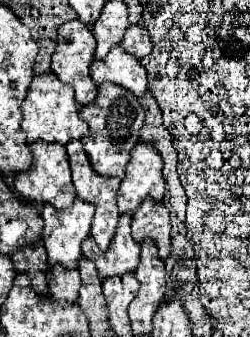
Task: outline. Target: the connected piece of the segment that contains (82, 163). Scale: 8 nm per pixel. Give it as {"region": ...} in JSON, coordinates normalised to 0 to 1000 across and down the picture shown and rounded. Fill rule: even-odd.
{"region":[[[292,412],[260,430],[268,442],[268,460],[276,460],[276,484],[284,484],[284,507],[292,507],[292,549],[300,549],[300,567],[308,579],[332,591],[332,596],[356,596],[380,608],[380,644],[372,644],[372,662],[364,662],[364,697],[380,703],[396,739],[428,739],[452,697],[460,697],[460,674],[468,674],[468,650],[476,650],[476,620],[468,620],[468,561],[476,561],[476,543],[484,531],[468,525],[412,525],[412,519],[388,519],[388,507],[372,507],[364,484],[356,484],[356,466],[324,430],[316,412]]]}

